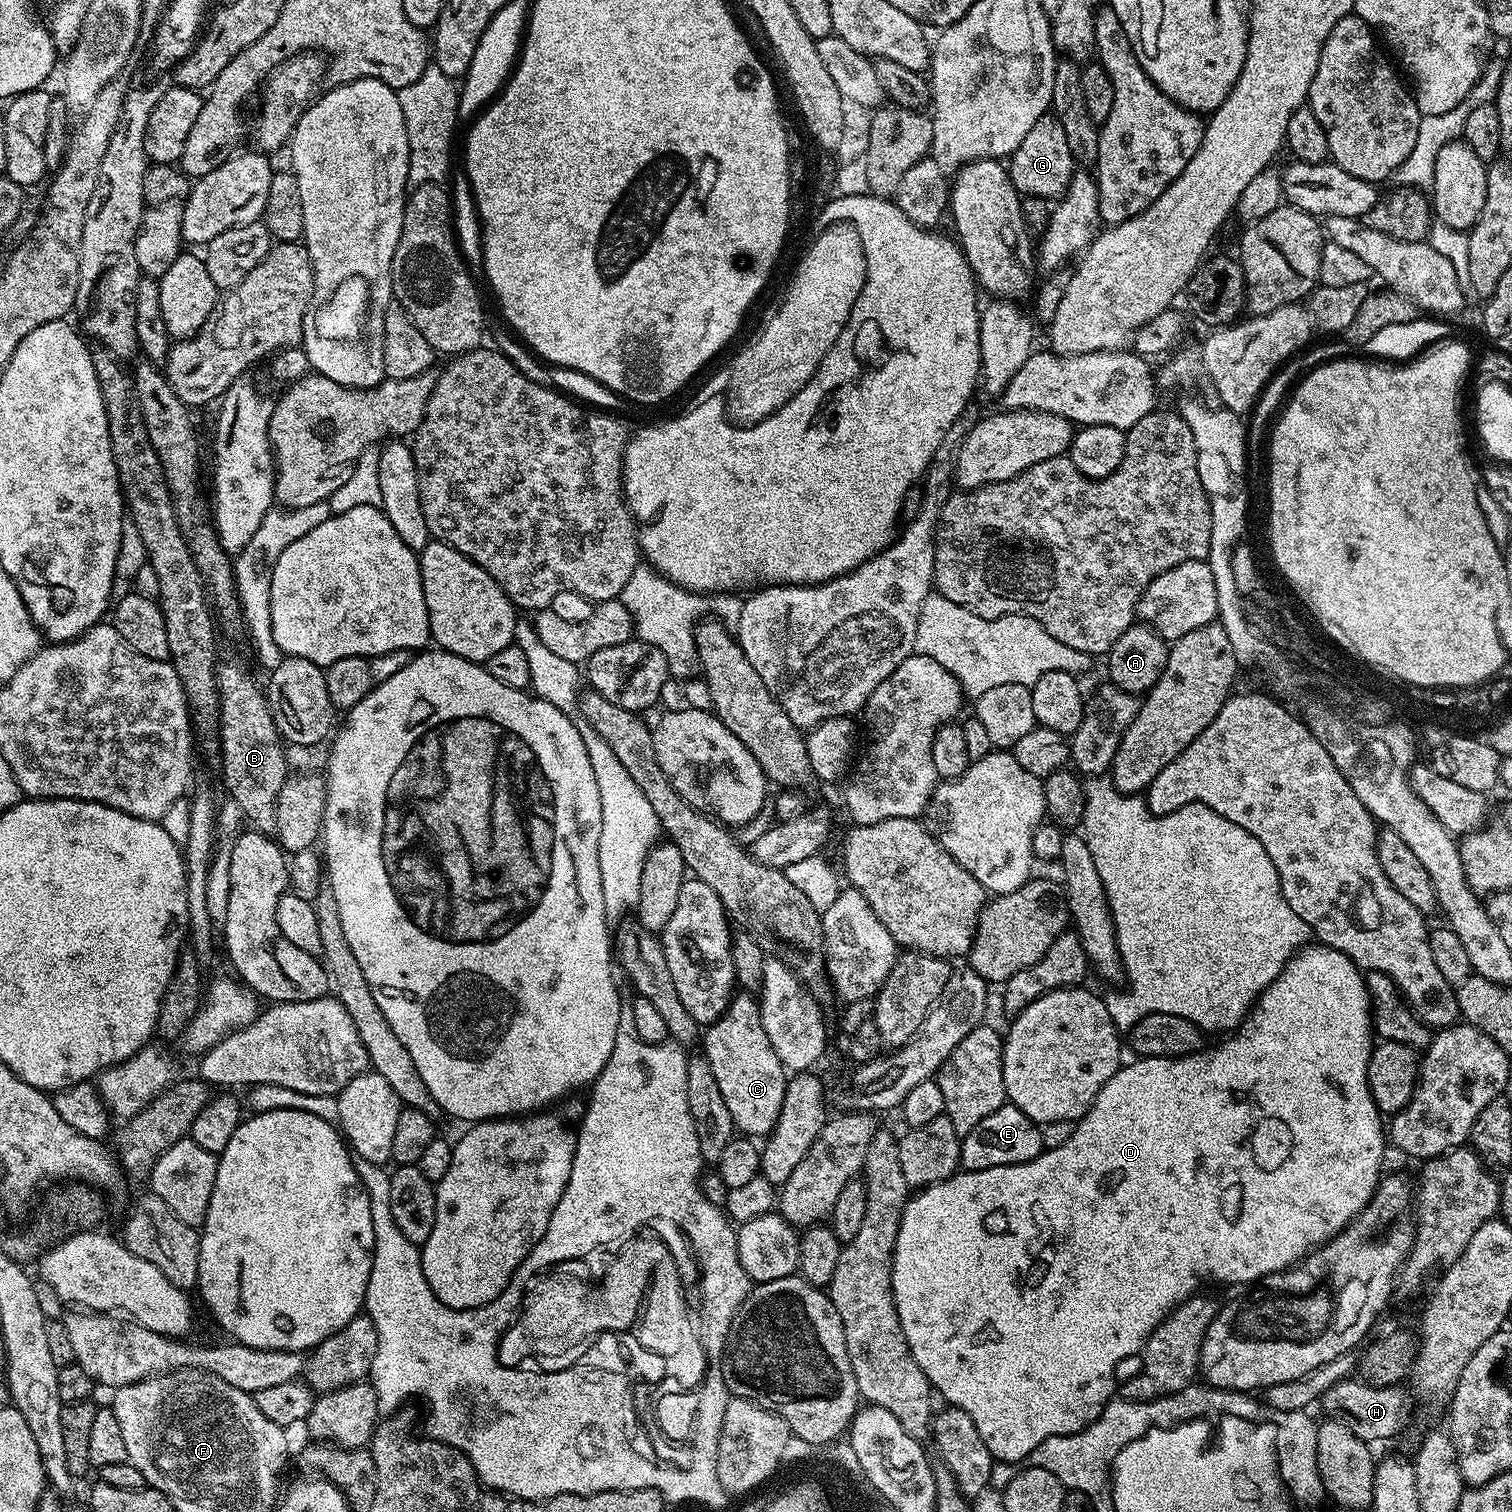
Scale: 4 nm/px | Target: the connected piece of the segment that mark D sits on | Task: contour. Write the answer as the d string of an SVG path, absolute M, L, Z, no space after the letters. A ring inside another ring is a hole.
M1316 942L1311 946L1300 949L1296 955L1291 956L1286 962L1286 966L1266 986L1266 990L1259 999L1240 1027L1235 1029L1227 1038L1221 1042L1217 1048L1205 1047L1199 1054L1189 1054L1187 1056L1146 1056L1133 1059L1133 1064L1125 1063L1102 1090L1094 1098L1094 1102L1088 1108L1088 1113L1075 1121L1070 1138L1062 1142L1062 1146L1050 1148L1041 1152L1038 1158L1034 1158L1025 1164L1007 1164L1006 1166L994 1166L986 1170L977 1172L957 1171L956 1175L949 1180L943 1180L937 1184L932 1184L929 1188L919 1189L915 1194L909 1195L900 1215L900 1225L898 1226L898 1238L894 1242L892 1251L892 1297L894 1306L898 1312L898 1322L902 1326L902 1334L908 1343L910 1354L914 1362L926 1374L926 1378L932 1383L933 1389L945 1396L947 1403L954 1408L966 1410L970 1414L970 1419L974 1421L974 1426L978 1429L978 1434L982 1442L986 1442L986 1450L990 1450L993 1461L1019 1465L1027 1461L1032 1455L1032 1451L1046 1438L1055 1436L1069 1436L1075 1432L1081 1432L1086 1426L1090 1426L1096 1421L1098 1415L1098 1403L1096 1396L1104 1392L1100 1384L1117 1383L1116 1367L1123 1360L1135 1357L1144 1351L1144 1343L1150 1338L1150 1334L1158 1325L1164 1321L1172 1309L1177 1308L1183 1300L1189 1300L1197 1291L1199 1284L1240 1284L1239 1286L1251 1286L1264 1276L1269 1276L1275 1272L1281 1272L1292 1265L1300 1263L1305 1256L1314 1248L1325 1244L1327 1240L1334 1239L1352 1219L1370 1202L1370 1198L1376 1192L1376 1187L1380 1185L1382 1171L1380 1167L1384 1164L1384 1144L1386 1148L1386 1128L1380 1125L1382 1113L1372 1101L1370 1088L1368 1086L1368 1063L1370 1054L1374 1047L1374 1033L1372 1031L1372 1002L1368 995L1368 981L1365 973L1346 954L1342 954L1333 948L1326 947L1325 944Z

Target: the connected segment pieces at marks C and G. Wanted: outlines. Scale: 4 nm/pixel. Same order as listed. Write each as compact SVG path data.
M752 994L733 995L732 1001L717 1020L707 1025L702 1036L702 1054L714 1070L718 1091L730 1110L733 1129L748 1138L764 1138L774 1130L778 1114L782 1114L782 1098L790 1076L784 1063L774 1054L774 1046L762 1030L757 997Z
M1049 114L1034 122L1034 127L1028 131L1026 138L1022 138L1022 146L1012 152L1007 170L1012 185L1021 197L1037 196L1055 202L1063 196L1072 181L1074 161L1070 142L1066 142L1066 130L1062 130L1055 116Z

